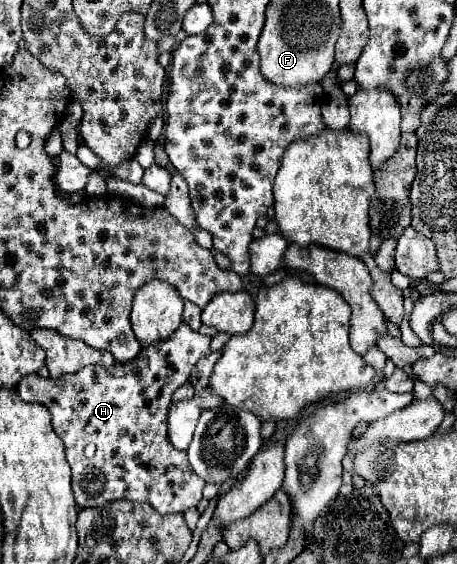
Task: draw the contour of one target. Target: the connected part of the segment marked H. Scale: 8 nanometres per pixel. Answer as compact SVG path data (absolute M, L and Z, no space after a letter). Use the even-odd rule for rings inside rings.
M180 325L168 339L160 341L160 343L152 343L152 345L146 345L142 347L142 351L130 361L130 363L114 363L112 369L102 369L102 365L88 365L76 373L66 373L64 377L58 377L58 379L50 379L50 377L38 377L38 375L28 375L28 377L22 377L22 381L18 383L16 391L18 395L24 399L24 401L30 401L30 403L42 403L46 405L50 411L52 411L52 427L54 431L62 437L64 445L66 445L66 459L72 467L72 491L74 491L74 497L76 497L76 505L80 509L84 507L98 507L98 505L104 505L104 503L112 503L112 501L118 501L118 499L128 499L128 501L148 501L158 513L162 515L172 515L172 513L184 513L186 509L190 507L196 507L202 499L202 489L204 489L204 481L190 469L190 463L188 463L188 457L184 451L176 451L170 441L168 441L168 435L166 435L166 417L168 417L168 409L170 409L170 397L172 393L184 385L188 379L190 379L190 373L194 369L194 365L198 363L200 357L206 357L210 355L210 337L206 335L200 335L198 331L190 329L188 325Z

